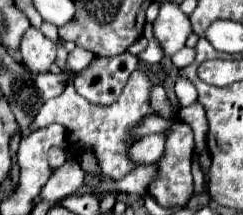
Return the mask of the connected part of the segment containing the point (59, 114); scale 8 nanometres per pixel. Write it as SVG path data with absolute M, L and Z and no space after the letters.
M133 71L129 77L121 97L103 107L103 105L93 105L87 99L79 97L73 83L67 83L65 91L61 95L57 95L55 99L49 99L37 113L35 121L33 121L33 131L47 127L49 123L59 123L67 129L67 151L71 153L73 159L79 159L81 153L91 151L101 173L111 177L111 179L123 179L127 173L131 173L137 163L133 163L129 159L129 149L131 149L131 141L129 135L131 131L143 121L143 117L153 115L153 107L151 107L151 79L145 71Z

